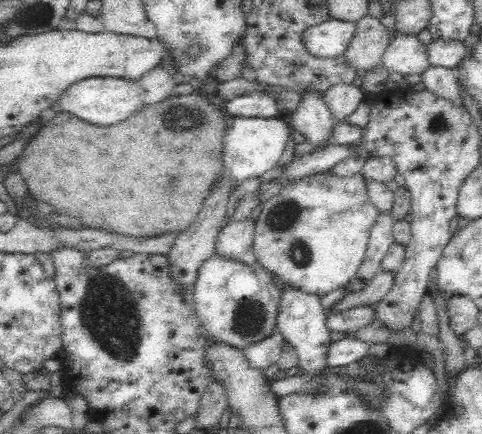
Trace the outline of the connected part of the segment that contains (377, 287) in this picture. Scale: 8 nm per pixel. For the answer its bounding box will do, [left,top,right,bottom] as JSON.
[327,271,395,312]

